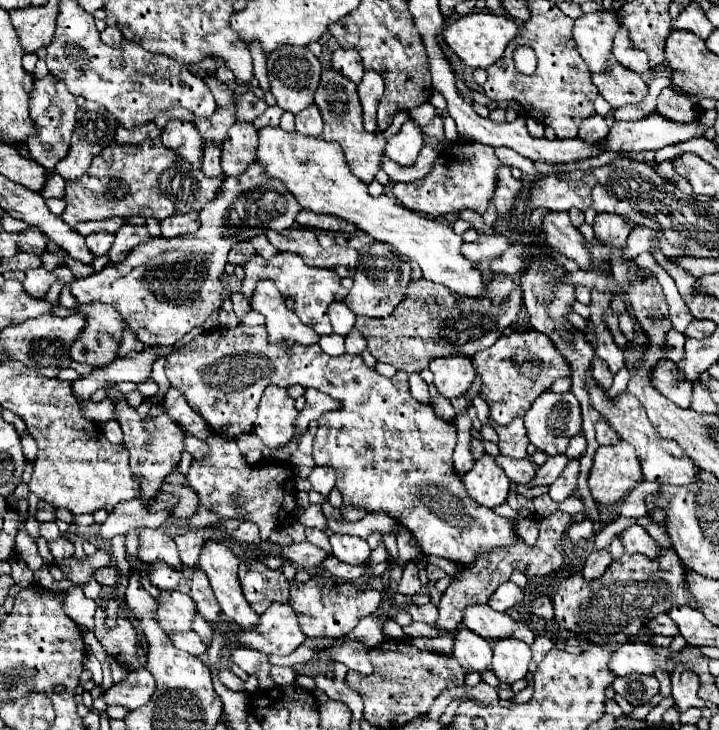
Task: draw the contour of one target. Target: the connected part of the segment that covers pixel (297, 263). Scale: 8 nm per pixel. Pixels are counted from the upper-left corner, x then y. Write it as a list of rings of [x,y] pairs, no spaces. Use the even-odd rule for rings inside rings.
[[[281,252],[275,258],[261,258],[261,256],[253,256],[249,258],[249,262],[243,266],[245,270],[245,280],[243,280],[243,292],[249,298],[253,288],[257,286],[257,280],[269,278],[275,282],[275,286],[279,288],[279,292],[287,298],[293,296],[295,298],[295,314],[301,318],[303,324],[309,324],[319,336],[323,334],[331,334],[331,322],[327,316],[327,308],[333,302],[335,292],[341,288],[341,278],[337,276],[335,270],[325,270],[325,268],[311,268],[307,266],[301,256],[291,254],[291,252]]]

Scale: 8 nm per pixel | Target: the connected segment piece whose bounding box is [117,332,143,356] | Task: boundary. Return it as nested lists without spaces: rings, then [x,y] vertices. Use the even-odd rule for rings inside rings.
[[[125,332],[125,340],[121,342],[121,348],[119,348],[119,354],[117,356],[127,356],[129,352],[141,348],[143,344],[137,340],[137,336],[133,332]]]

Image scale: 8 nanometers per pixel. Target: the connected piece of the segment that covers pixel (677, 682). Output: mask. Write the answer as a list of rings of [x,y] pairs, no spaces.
[[[675,668],[671,676],[671,692],[675,698],[675,708],[685,712],[691,706],[703,706],[703,700],[697,696],[699,690],[699,676],[693,670],[679,670]]]

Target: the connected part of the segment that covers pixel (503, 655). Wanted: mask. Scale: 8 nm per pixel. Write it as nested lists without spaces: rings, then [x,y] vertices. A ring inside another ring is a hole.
[[[503,638],[493,646],[493,672],[501,682],[513,684],[527,676],[531,648],[517,638]]]

